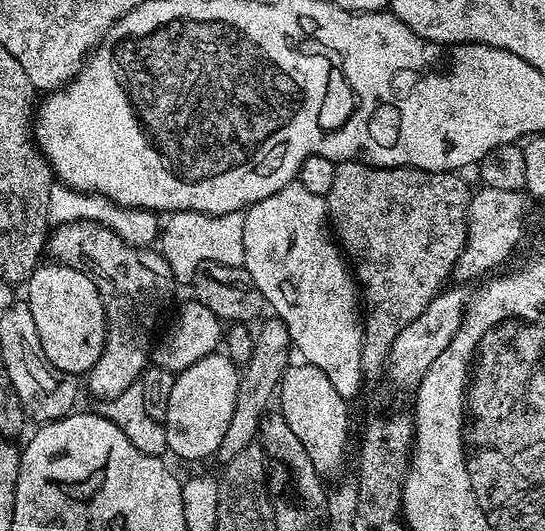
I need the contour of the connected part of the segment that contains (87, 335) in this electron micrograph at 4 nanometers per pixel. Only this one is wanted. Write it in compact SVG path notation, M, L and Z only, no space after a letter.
M60 263L45 264L38 264L27 282L27 304L31 307L31 316L35 318L35 331L39 331L43 355L59 371L74 375L88 374L89 369L95 367L95 359L99 359L105 346L105 312L101 296L88 272L80 273Z

